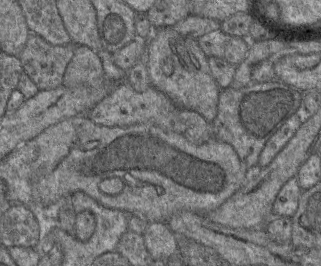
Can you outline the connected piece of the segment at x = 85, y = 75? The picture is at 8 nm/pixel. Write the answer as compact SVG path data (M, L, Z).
M76 45L63 77L63 85L70 88L80 85L100 87L105 78L99 54L87 46Z

